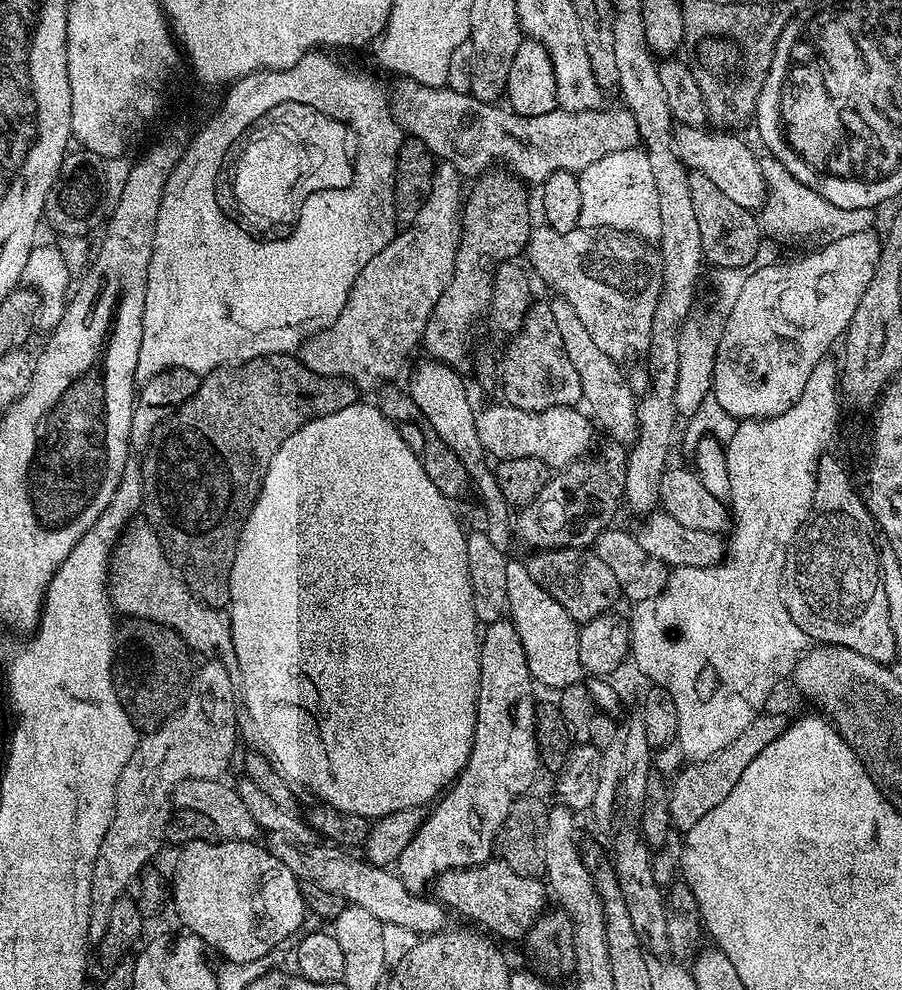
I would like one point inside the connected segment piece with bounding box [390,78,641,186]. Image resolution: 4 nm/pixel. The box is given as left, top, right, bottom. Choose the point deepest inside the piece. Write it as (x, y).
(473, 135)

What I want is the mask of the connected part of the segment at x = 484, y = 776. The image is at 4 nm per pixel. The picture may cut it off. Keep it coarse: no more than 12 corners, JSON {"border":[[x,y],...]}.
{"border":[[512,621],[480,638],[470,758],[396,860],[406,890],[493,859],[532,780]]}

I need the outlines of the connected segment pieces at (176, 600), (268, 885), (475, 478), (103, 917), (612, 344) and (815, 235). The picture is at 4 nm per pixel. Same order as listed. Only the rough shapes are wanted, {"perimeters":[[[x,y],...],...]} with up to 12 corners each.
{"perimeters":[[[147,519],[112,551],[117,613],[232,656],[232,622],[180,581]],[[251,840],[186,844],[170,904],[229,964],[306,917],[300,881]],[[431,358],[409,396],[461,459],[498,550],[514,542],[512,506],[478,438],[457,369]],[[208,662],[144,741],[90,878],[89,945],[156,849],[179,780],[223,777],[236,686]],[[533,227],[531,271],[612,360],[647,353],[664,269],[613,228]],[[761,159],[767,239],[820,246],[861,231],[861,209],[826,202]]]}

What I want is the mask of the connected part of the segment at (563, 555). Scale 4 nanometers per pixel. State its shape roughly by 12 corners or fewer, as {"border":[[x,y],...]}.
{"border":[[594,550],[533,551],[526,563],[580,626],[621,599]]}

